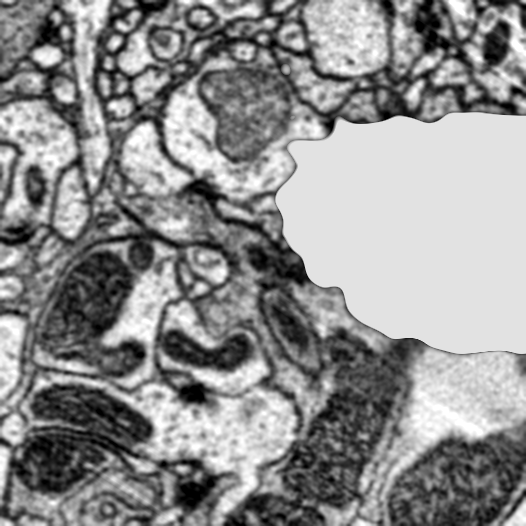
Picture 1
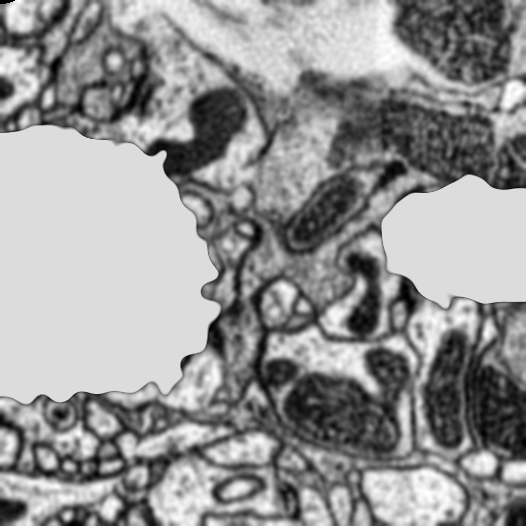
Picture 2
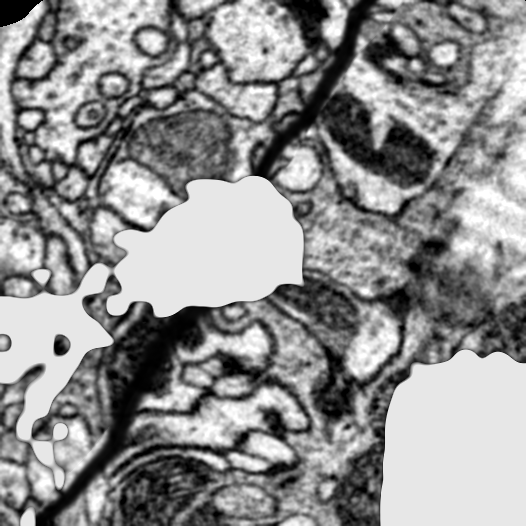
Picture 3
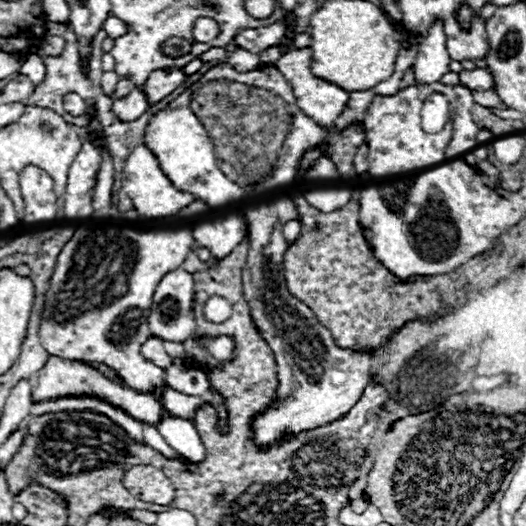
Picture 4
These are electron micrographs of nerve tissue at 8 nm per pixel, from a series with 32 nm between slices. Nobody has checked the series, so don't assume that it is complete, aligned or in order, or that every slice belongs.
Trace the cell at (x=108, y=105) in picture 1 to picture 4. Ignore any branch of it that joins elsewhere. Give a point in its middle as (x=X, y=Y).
(x=132, y=108)

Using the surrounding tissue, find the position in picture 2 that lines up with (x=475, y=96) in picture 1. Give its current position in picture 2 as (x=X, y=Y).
(x=53, y=100)

